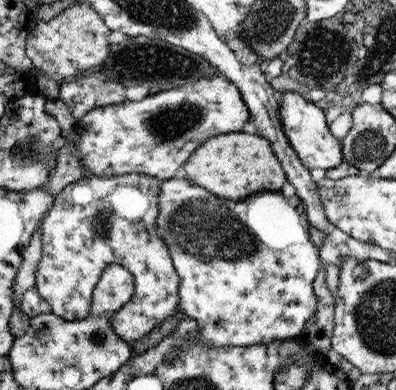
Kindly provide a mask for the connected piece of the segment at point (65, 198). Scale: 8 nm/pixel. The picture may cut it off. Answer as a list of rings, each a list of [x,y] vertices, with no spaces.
[[[136,173],[118,177],[86,178],[70,183],[56,195],[54,204],[42,221],[42,255],[36,270],[34,290],[51,307],[51,312],[66,321],[80,321],[91,315],[94,289],[102,272],[110,264],[125,267],[135,281],[132,299],[109,319],[116,335],[133,345],[150,333],[166,317],[174,316],[179,309],[179,277],[173,266],[168,246],[156,231],[159,214],[158,190],[163,181]]]

